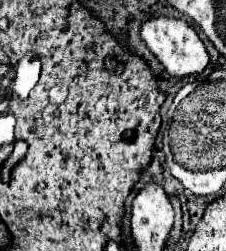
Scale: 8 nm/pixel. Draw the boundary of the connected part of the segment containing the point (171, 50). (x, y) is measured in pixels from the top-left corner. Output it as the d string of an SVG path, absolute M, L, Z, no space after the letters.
M162 16L162 20L144 22L140 34L142 34L142 40L146 42L148 50L160 60L160 64L166 68L166 72L176 78L200 74L210 62L204 42L196 34L196 30L192 26L188 26L188 22L182 18L164 18Z

